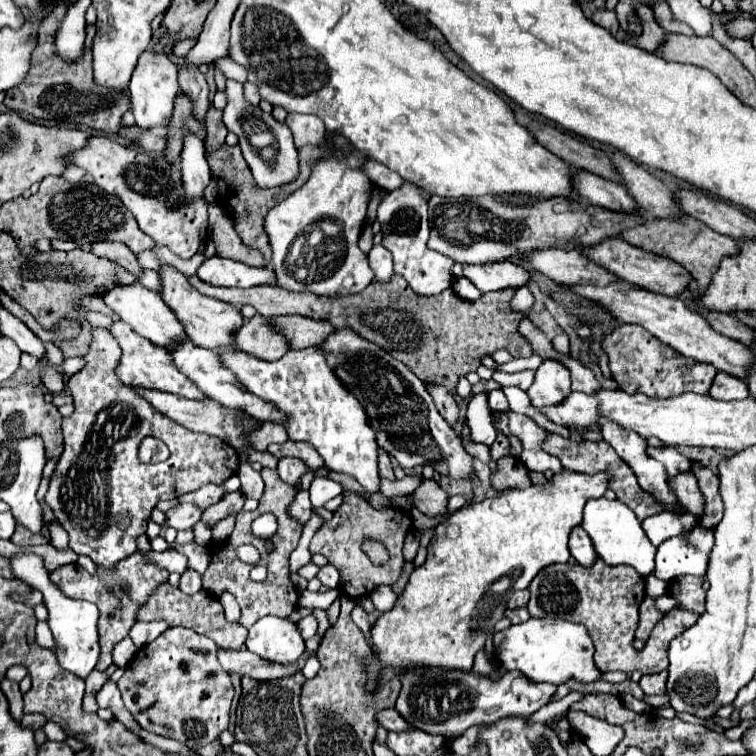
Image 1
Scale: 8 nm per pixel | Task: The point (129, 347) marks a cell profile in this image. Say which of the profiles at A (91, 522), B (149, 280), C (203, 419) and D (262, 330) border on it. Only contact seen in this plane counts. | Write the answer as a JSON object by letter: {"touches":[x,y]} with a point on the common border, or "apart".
{"A":{"touches":[118,359]},"B":"apart","C":{"touches":[168,392]},"D":"apart"}

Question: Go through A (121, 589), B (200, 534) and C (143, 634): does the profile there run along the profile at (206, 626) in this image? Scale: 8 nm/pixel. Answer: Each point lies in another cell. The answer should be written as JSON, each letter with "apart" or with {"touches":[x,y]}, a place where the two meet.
{"A":{"touches":[148,599]},"B":"apart","C":{"touches":[153,621]}}

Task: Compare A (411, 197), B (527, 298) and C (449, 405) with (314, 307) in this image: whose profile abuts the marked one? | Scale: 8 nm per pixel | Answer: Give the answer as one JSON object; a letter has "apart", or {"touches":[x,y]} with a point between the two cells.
{"A":{"touches":[417,293]},"B":{"touches":[513,308]},"C":{"touches":[442,387]}}

